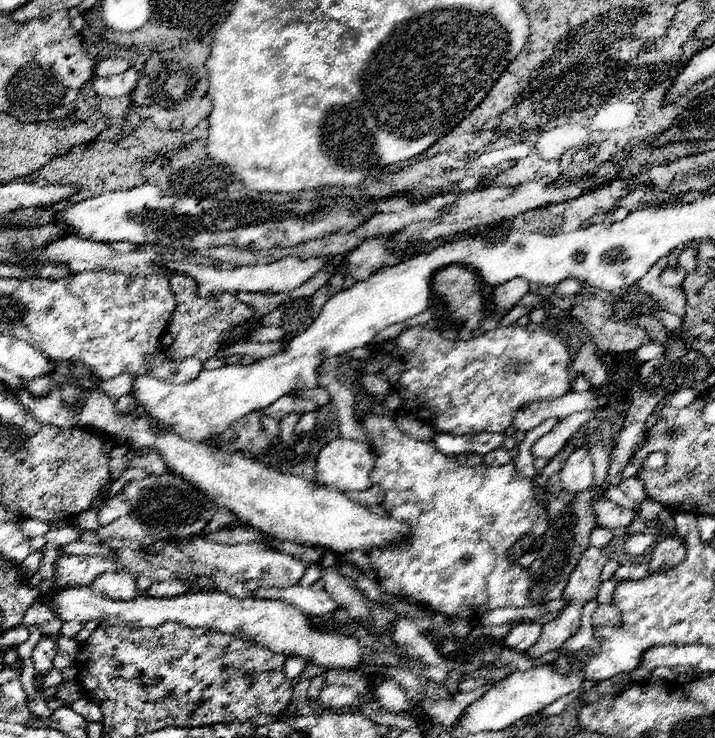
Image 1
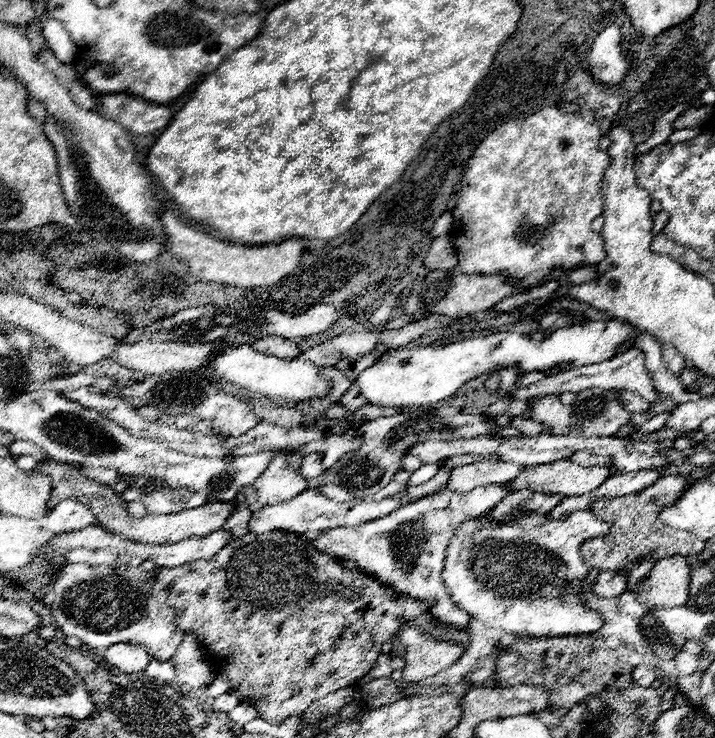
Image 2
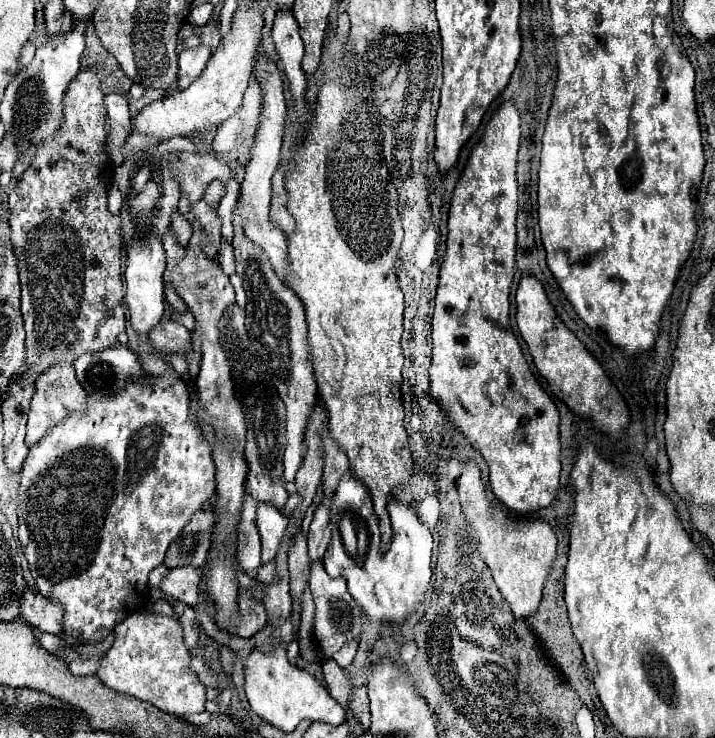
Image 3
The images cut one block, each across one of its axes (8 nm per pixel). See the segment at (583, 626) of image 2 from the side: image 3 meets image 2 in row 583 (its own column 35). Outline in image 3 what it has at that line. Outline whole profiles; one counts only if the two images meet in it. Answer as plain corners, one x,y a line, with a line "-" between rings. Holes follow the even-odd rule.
172,368
160,376
146,374
142,378
130,378
126,388
114,396
88,396
84,412
70,414
66,420
56,424
38,444
34,444
26,456
20,480
20,502
18,502
18,520
20,520
20,546
28,560
30,572
36,580
38,592
58,602
64,608
66,636
76,642
100,642
106,634
114,630
114,620
120,610
132,612
140,610
146,600
128,600
132,596
146,594
148,574
152,568
164,562
164,554
170,542
180,534
190,516
200,510
214,496
214,462
210,456
210,444
204,440
202,430
198,428
194,416
190,414
190,390
188,382
182,380

